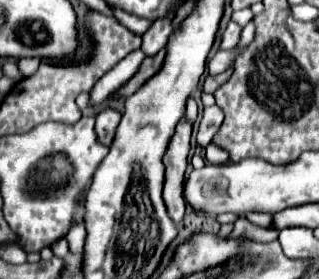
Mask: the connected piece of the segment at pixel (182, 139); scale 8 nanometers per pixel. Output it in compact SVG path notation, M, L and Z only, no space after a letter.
M183 116L175 126L167 152L163 156L163 164L165 164L163 200L169 202L169 216L173 218L175 224L179 224L185 216L183 176L185 176L187 156L189 156L189 136L191 136L191 122Z

